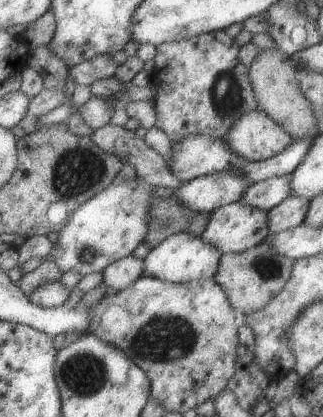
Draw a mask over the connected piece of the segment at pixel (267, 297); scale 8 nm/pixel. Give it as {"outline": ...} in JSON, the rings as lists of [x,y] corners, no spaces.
{"outline":[[[260,243],[242,253],[223,253],[219,261],[218,271],[214,279],[226,292],[226,297],[234,311],[238,310],[244,315],[260,311],[282,291],[290,279],[294,265],[293,259],[288,259],[276,253],[270,243]]]}

